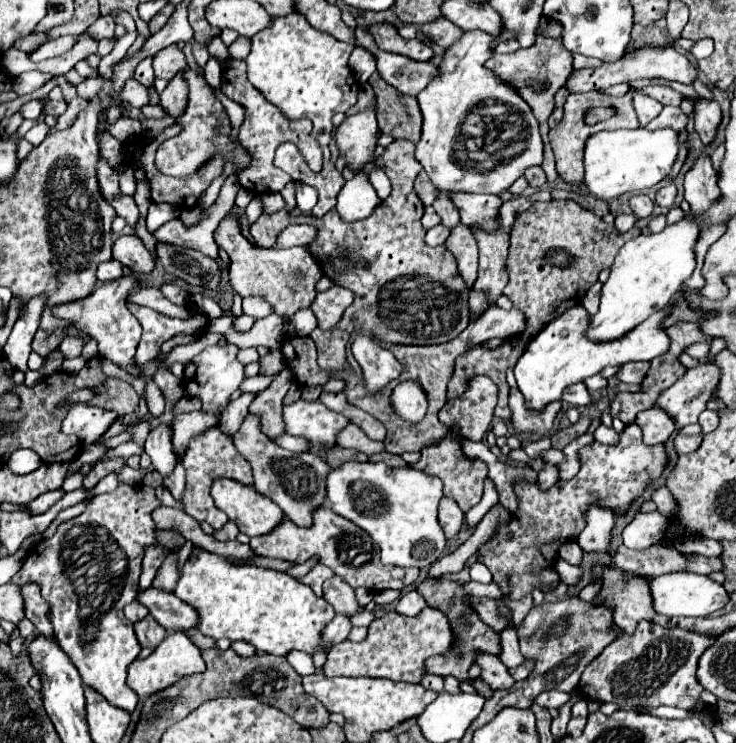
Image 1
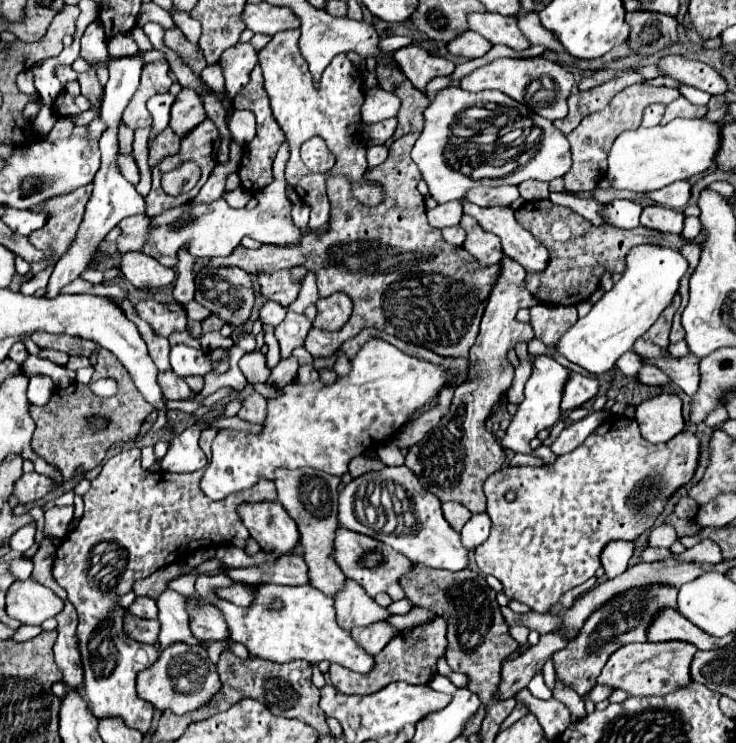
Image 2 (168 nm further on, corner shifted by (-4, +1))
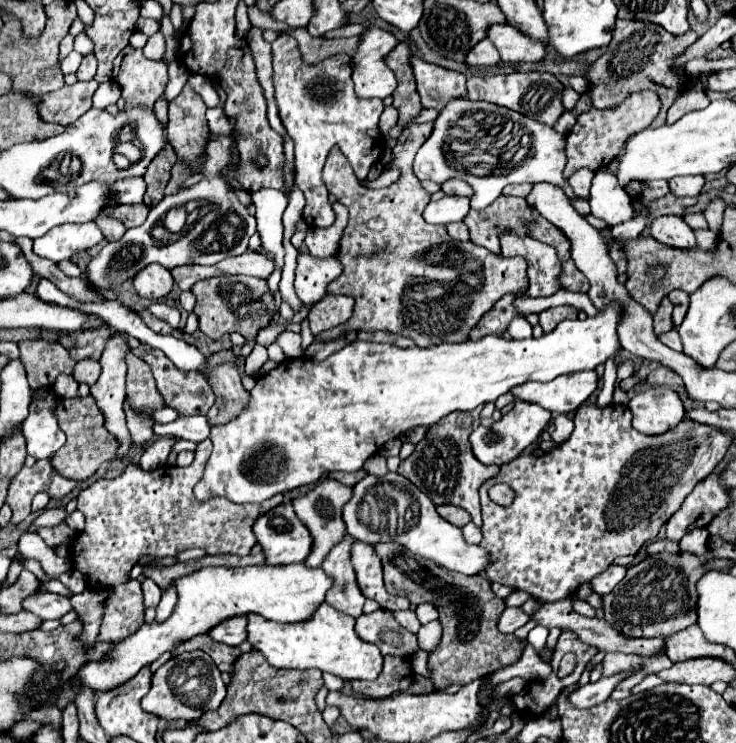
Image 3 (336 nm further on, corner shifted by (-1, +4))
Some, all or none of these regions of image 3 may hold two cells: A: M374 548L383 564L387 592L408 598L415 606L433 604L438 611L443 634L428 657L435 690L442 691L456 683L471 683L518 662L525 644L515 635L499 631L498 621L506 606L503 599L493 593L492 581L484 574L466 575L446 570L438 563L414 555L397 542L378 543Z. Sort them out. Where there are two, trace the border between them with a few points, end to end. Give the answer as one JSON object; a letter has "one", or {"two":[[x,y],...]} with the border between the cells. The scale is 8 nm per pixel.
{"A":"one"}

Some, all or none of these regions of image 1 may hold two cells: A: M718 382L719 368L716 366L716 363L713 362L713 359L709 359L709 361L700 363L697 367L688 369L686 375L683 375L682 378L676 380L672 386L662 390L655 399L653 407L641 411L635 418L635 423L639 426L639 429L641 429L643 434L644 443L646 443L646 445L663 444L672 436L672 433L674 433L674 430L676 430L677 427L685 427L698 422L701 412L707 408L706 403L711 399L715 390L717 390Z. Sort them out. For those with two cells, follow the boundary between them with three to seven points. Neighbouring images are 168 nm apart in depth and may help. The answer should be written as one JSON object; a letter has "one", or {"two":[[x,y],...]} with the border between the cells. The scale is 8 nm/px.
{"A":{"two":[[653,407],[662,409],[677,426]]}}

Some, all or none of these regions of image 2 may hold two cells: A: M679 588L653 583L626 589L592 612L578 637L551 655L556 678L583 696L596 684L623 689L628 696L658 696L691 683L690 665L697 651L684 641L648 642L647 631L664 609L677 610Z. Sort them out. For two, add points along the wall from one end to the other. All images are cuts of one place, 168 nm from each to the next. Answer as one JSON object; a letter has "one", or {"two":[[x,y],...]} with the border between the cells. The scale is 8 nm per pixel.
{"A":{"two":[[647,642],[634,641],[622,644],[603,665],[597,676],[597,683]]}}

